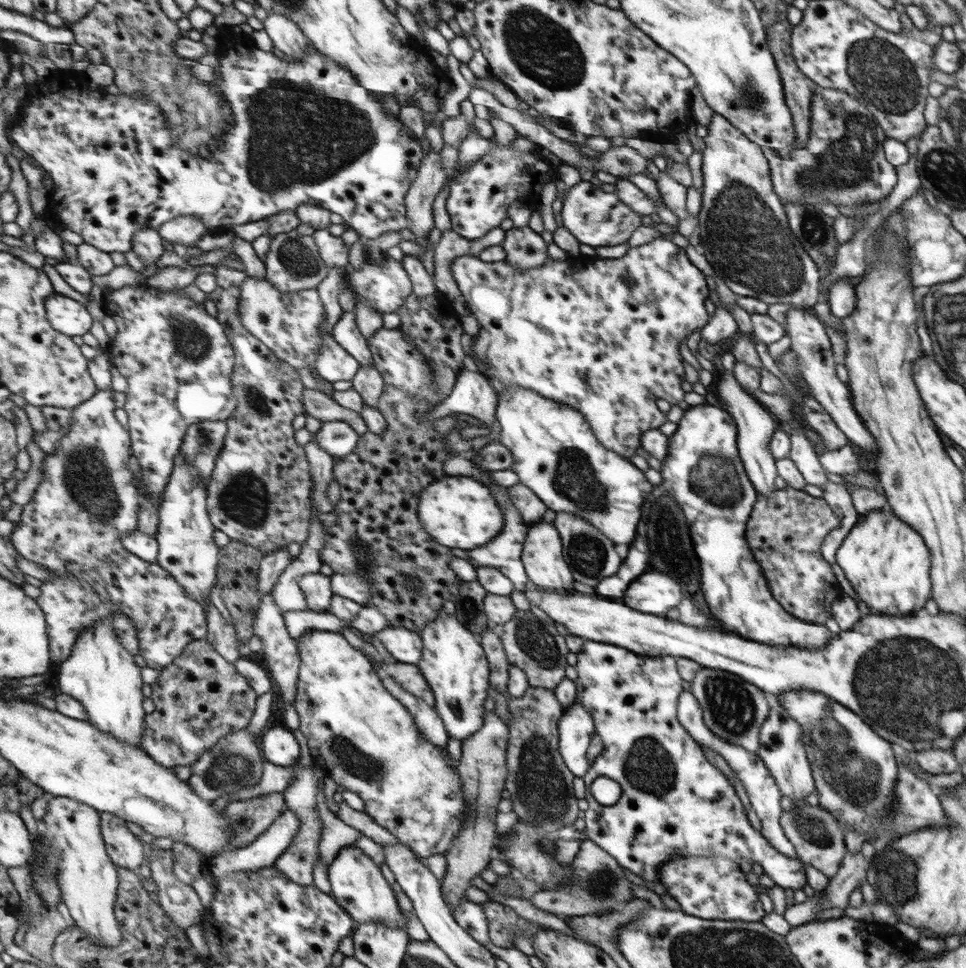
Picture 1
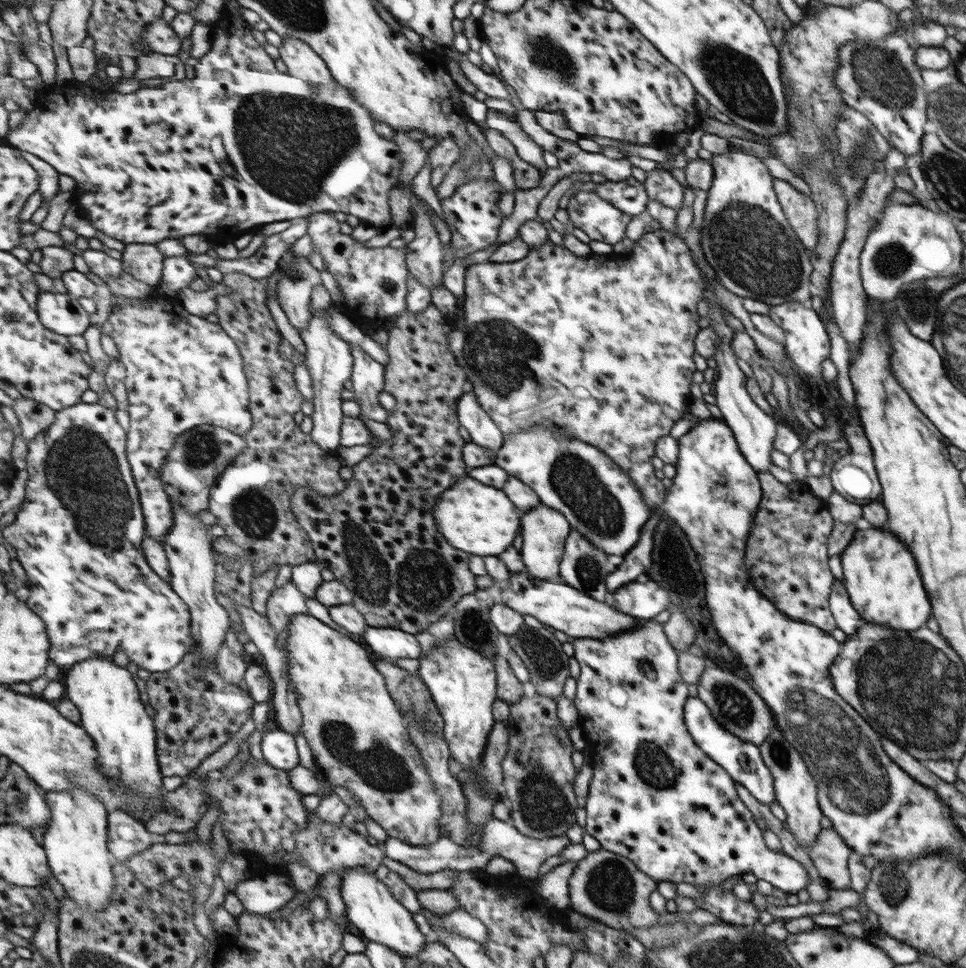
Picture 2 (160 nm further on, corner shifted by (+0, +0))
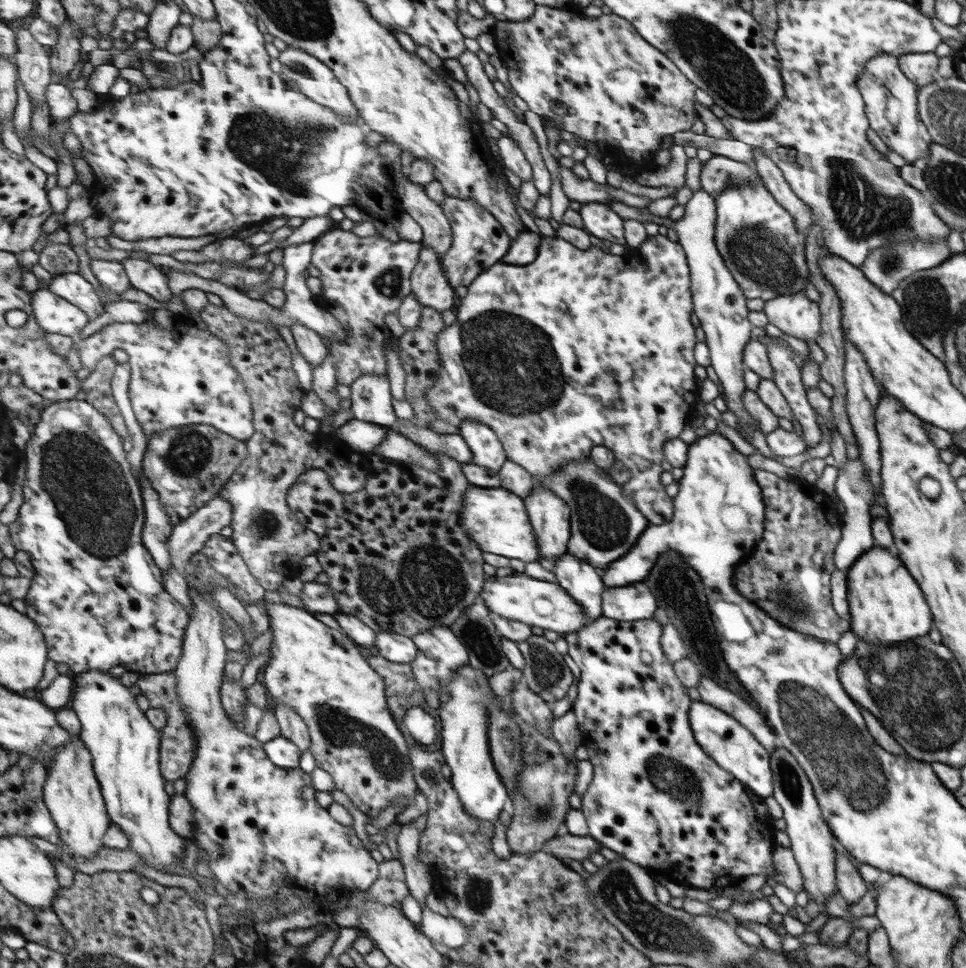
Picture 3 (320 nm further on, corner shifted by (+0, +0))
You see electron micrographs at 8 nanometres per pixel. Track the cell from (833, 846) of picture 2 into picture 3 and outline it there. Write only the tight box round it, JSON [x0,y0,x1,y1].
[836,850,867,906]

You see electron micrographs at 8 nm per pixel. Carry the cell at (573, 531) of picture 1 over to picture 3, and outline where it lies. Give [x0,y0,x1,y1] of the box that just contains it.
[551,553,603,620]

